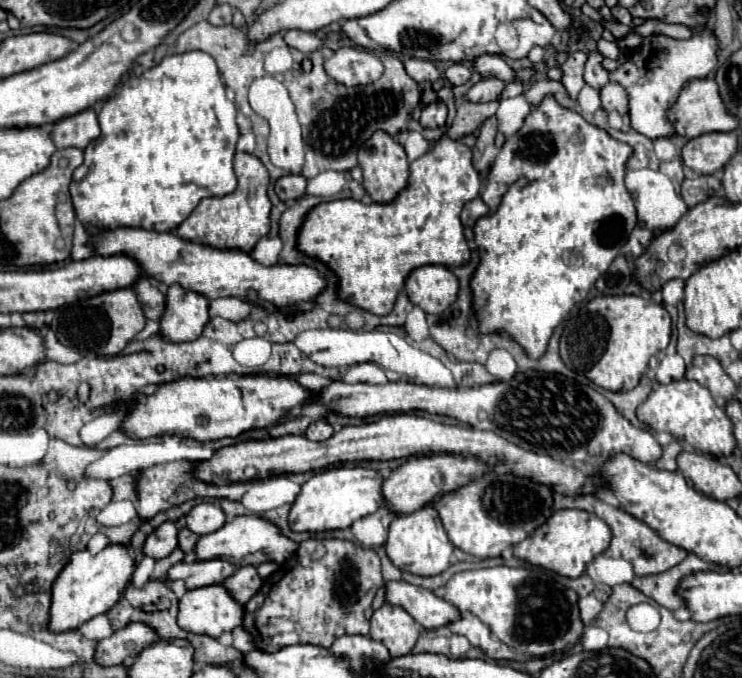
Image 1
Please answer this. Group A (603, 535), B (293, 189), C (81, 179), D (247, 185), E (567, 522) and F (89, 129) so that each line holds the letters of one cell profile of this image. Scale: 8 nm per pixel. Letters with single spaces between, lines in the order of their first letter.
A E
B
C
D
F

